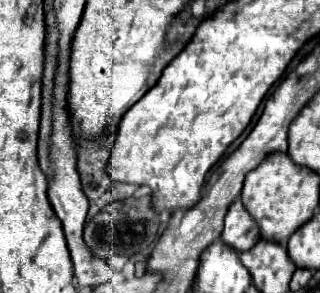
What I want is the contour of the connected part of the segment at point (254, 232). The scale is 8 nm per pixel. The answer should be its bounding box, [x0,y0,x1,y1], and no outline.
[220,197,260,253]

